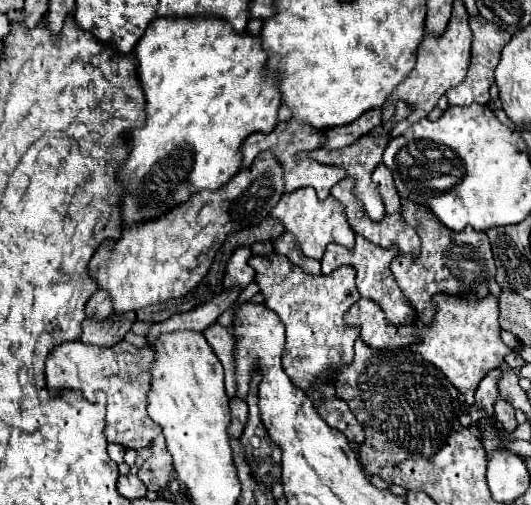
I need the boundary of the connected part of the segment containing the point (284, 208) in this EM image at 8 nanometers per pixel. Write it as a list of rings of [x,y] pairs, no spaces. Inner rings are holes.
[[[310,186],[302,188],[302,190],[294,190],[290,194],[284,194],[270,214],[274,218],[282,220],[286,230],[298,238],[300,248],[308,258],[320,260],[330,242],[342,244],[346,248],[354,248],[354,230],[350,228],[350,224],[346,220],[344,206],[332,196],[328,196],[326,200],[318,200],[314,188],[310,188]]]

